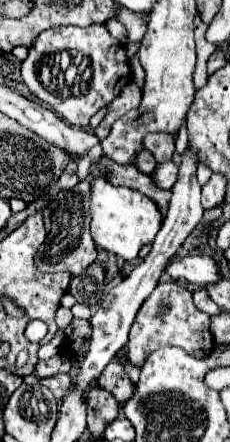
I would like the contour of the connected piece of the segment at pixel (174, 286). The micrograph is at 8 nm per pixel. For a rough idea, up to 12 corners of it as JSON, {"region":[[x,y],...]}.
{"region":[[160,283],[142,303],[126,345],[132,367],[180,347],[208,357],[210,315],[192,291]]}

